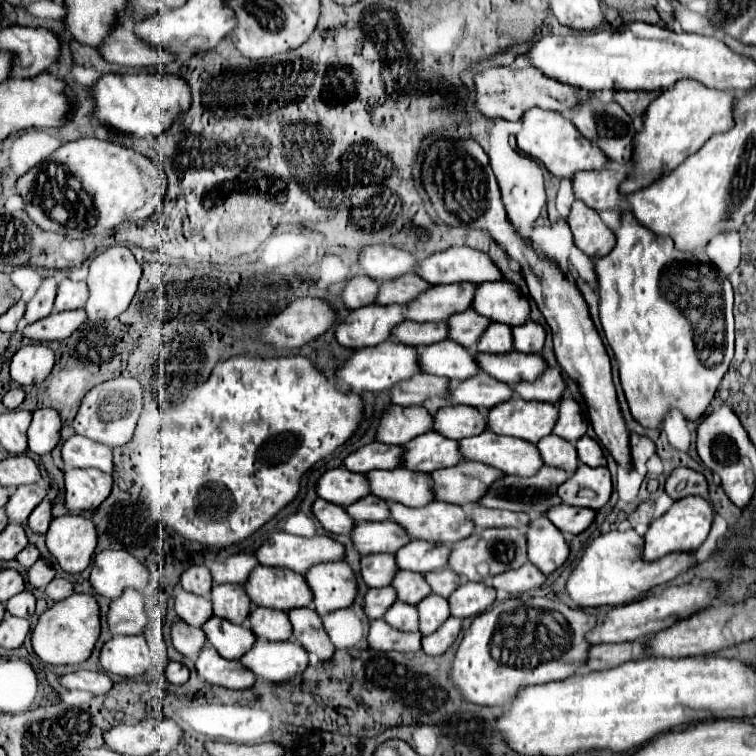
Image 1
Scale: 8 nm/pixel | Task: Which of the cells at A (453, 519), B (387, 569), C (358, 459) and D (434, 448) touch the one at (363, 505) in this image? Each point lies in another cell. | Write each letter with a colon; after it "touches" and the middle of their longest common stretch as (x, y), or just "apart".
A: touches (388, 510)
B: apart
C: apart
D: apart

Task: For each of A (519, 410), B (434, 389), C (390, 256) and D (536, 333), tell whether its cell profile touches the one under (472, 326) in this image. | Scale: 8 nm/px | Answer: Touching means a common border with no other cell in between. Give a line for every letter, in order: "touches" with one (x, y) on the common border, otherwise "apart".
A: apart
B: apart
C: apart
D: apart

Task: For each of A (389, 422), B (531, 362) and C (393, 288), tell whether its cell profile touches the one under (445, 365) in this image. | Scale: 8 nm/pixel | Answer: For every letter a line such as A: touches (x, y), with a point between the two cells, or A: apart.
A: apart
B: touches (473, 361)
C: apart

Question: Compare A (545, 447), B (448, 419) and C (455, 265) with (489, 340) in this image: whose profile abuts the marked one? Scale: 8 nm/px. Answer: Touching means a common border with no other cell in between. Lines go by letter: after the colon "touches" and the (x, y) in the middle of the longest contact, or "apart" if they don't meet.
A: apart
B: apart
C: apart

